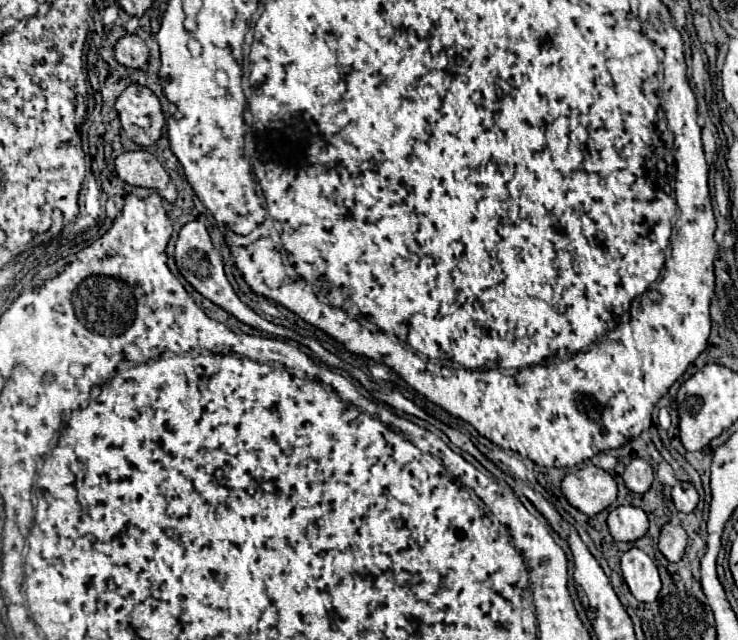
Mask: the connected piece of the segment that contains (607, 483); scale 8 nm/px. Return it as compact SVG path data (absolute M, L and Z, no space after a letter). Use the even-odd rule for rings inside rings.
M585 465L583 469L569 473L561 481L561 491L575 509L589 517L601 513L617 499L615 479L595 465Z

